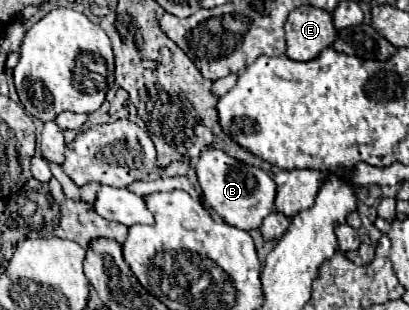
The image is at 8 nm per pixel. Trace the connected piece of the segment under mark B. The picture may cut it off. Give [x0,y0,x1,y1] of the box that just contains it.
[195,149,275,231]

